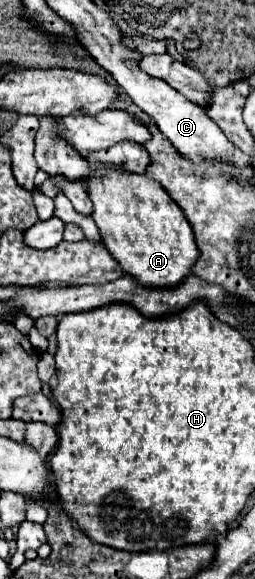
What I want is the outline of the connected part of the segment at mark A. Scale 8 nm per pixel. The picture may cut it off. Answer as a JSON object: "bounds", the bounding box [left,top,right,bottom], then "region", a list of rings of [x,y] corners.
{"bounds":[87,168,199,288],"region":[[[111,168],[105,178],[87,180],[87,194],[95,208],[93,220],[103,244],[109,254],[117,258],[125,274],[147,288],[175,288],[191,274],[199,258],[199,248],[181,208],[159,182],[141,174],[121,174],[121,170]]]}

